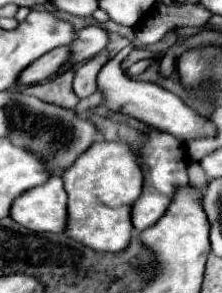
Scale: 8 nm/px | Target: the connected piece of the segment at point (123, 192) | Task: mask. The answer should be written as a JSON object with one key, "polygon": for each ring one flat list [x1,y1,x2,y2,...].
{"polygon":[[97,141,63,173,69,195,67,235,95,247,95,251,123,251,133,237,131,207,141,195,143,173,137,155,129,143]]}

